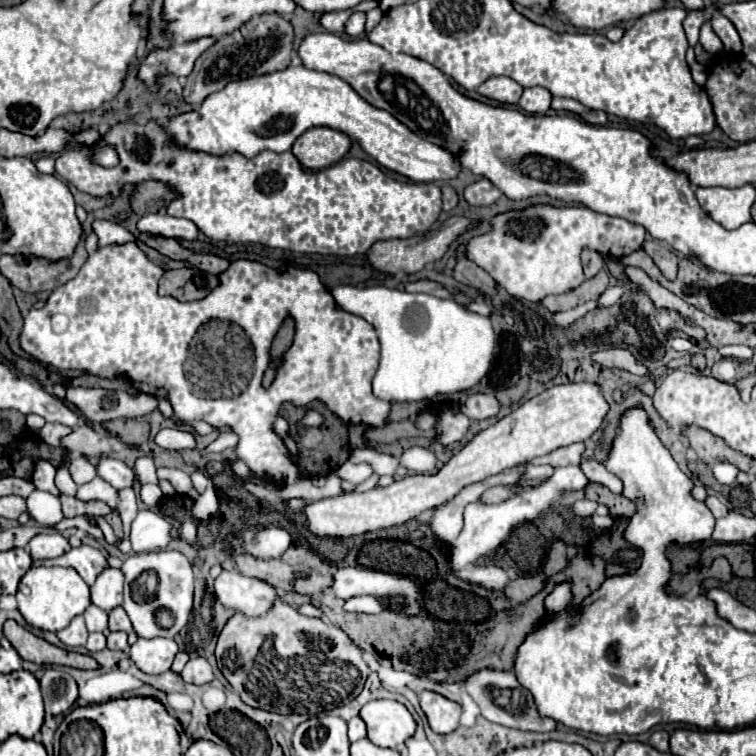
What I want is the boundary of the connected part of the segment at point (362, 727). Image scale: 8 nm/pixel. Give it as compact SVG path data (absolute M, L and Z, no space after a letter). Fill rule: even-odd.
M358 716L348 722L348 738L350 738L350 742L366 738L366 724Z

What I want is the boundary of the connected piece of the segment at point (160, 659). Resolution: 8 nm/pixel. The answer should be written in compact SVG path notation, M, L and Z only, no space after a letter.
M138 638L130 646L130 660L146 674L164 674L170 670L178 646L170 638Z

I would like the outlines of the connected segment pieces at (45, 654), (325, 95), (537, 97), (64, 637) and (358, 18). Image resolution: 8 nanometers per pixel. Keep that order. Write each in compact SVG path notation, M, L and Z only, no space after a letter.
M8 620L4 624L4 636L10 640L10 644L16 648L16 652L22 656L22 660L30 660L34 664L58 664L58 666L72 666L82 670L98 670L100 664L92 656L84 656L78 652L68 652L64 648L58 648L44 638L34 636L14 620Z
M290 66L280 72L230 82L224 90L210 94L200 108L172 118L164 128L172 134L172 142L182 148L218 156L240 152L246 158L252 158L266 148L286 152L300 134L316 126L344 132L380 166L398 172L412 182L452 180L462 170L458 154L420 138L390 112L374 108L342 78L304 66Z
M534 86L534 88L524 88L524 94L520 98L520 108L528 114L546 114L550 110L552 94L546 88Z
M76 616L70 626L66 626L64 630L58 632L58 638L66 644L66 646L84 646L86 638L88 638L88 630L86 630L86 624L84 624L84 618L82 616Z
M352 12L352 16L346 22L346 34L348 36L362 36L364 34L364 22L366 22L364 12Z

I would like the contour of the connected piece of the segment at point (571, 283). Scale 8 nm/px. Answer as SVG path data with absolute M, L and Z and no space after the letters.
M530 206L526 210L512 210L506 214L498 214L492 220L492 232L484 236L476 236L468 244L468 258L484 268L496 284L500 284L510 296L528 300L528 302L540 302L548 294L564 294L576 286L580 286L585 280L580 255L588 246L590 250L596 250L602 254L612 254L616 258L632 254L634 250L642 248L646 230L638 224L632 224L624 218L614 218L606 214L598 214L584 206Z

